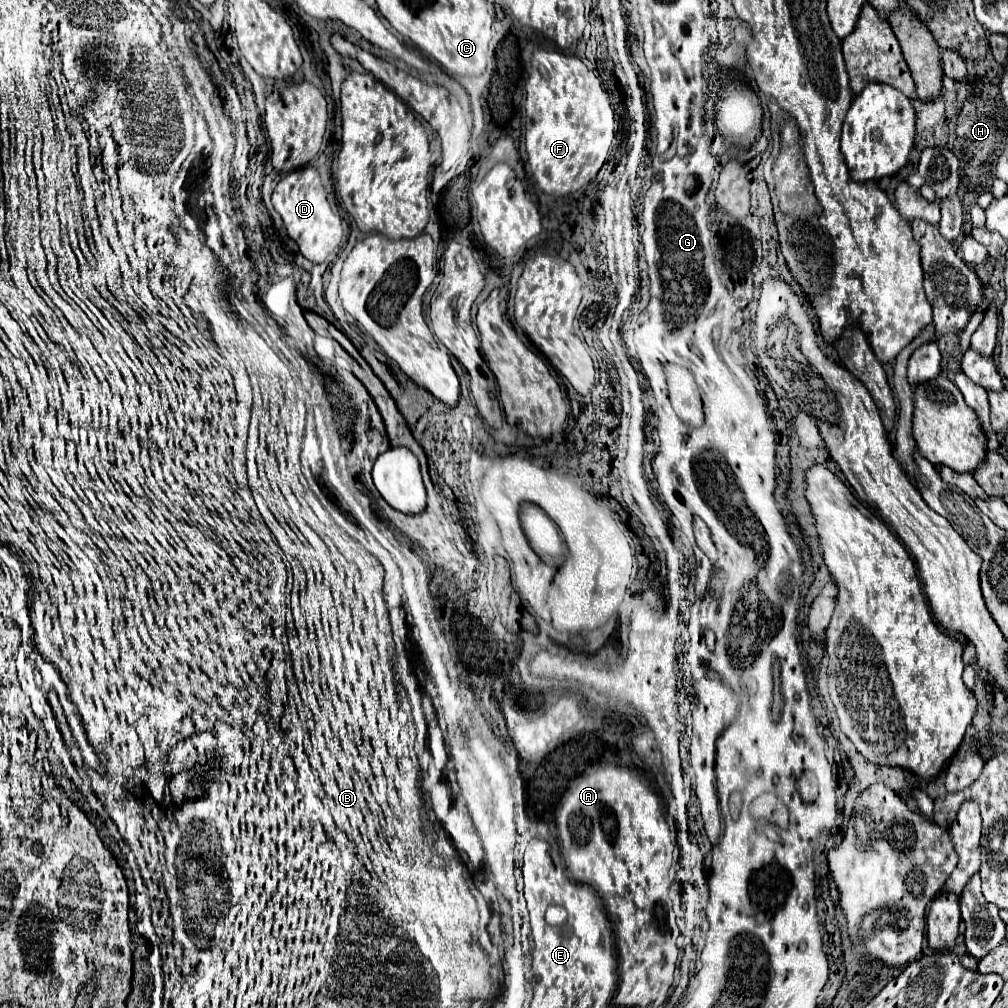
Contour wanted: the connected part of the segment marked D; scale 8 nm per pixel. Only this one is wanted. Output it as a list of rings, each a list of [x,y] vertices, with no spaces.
[[[303,166],[279,180],[273,192],[273,206],[281,214],[283,224],[289,232],[289,236],[299,244],[299,252],[311,260],[311,262],[323,262],[339,244],[343,238],[343,226],[341,216],[333,212],[323,182],[319,178],[317,168]]]

